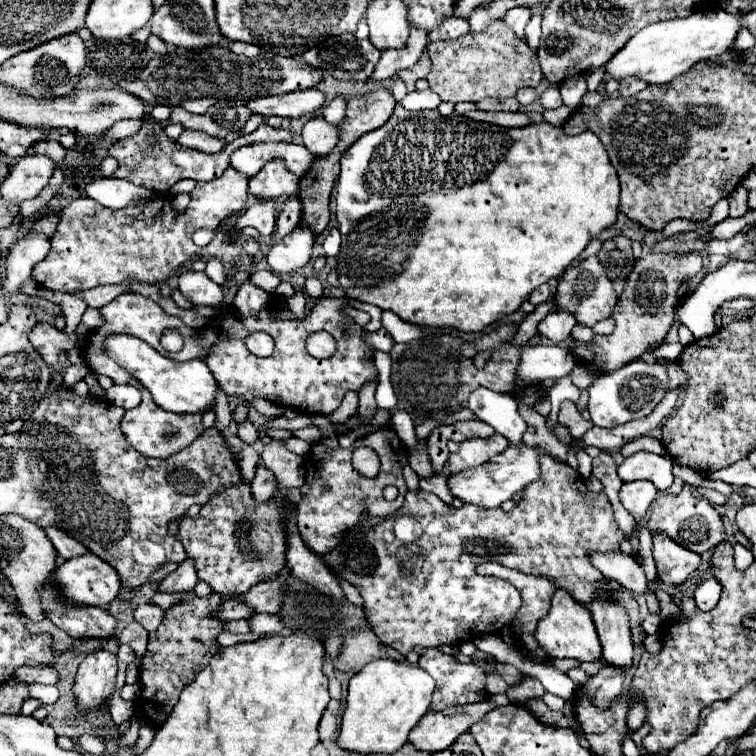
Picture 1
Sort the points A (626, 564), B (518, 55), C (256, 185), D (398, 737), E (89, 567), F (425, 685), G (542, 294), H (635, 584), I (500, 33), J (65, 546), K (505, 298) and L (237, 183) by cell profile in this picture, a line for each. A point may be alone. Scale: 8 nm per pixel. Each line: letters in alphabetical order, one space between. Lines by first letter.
A H
B I
C
D F
E
G
J
K
L

